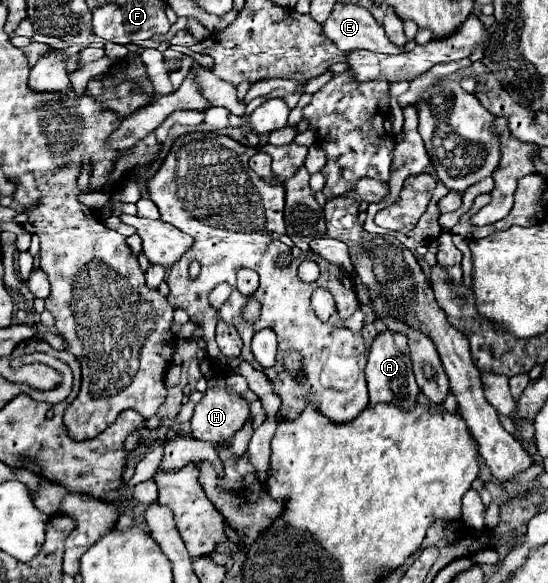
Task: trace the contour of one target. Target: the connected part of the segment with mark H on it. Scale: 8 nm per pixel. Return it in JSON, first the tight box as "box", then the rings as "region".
{"box":[192,377,250,447],"region":[[[212,377],[208,379],[208,389],[204,393],[204,399],[196,405],[194,409],[194,417],[192,417],[192,437],[200,439],[200,441],[214,441],[216,447],[222,447],[228,443],[228,439],[232,439],[250,419],[250,409],[248,409],[248,401],[242,399],[240,395],[232,395],[226,393],[226,383],[224,377]]]}

